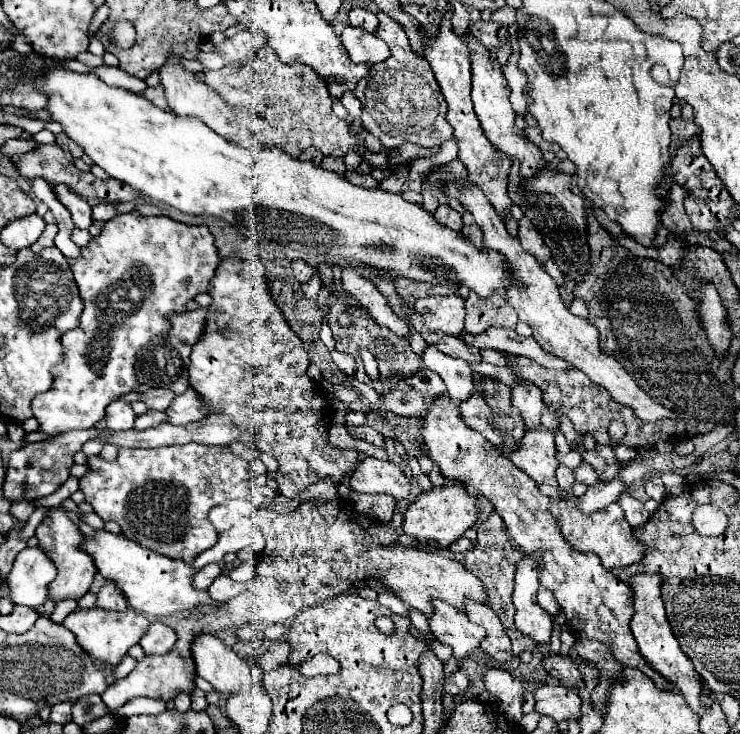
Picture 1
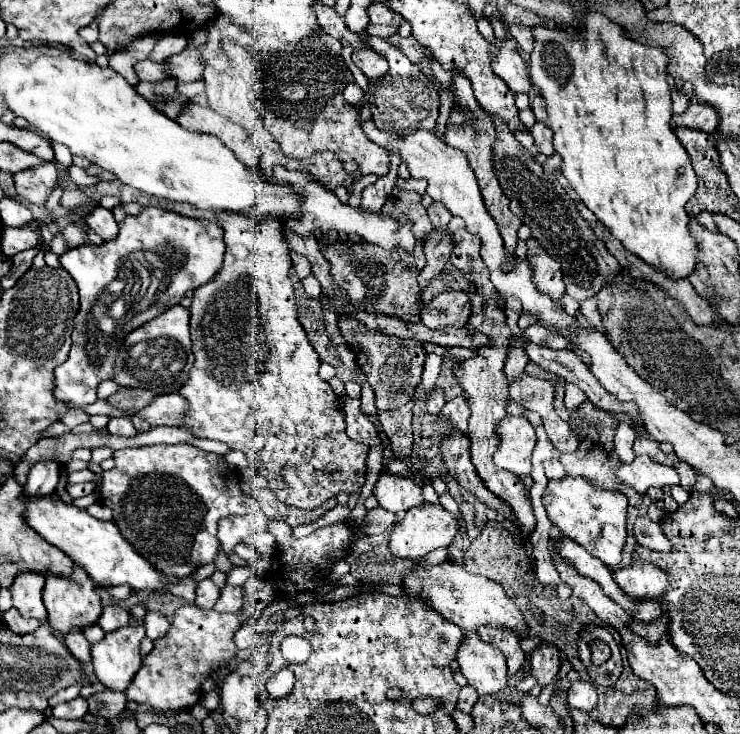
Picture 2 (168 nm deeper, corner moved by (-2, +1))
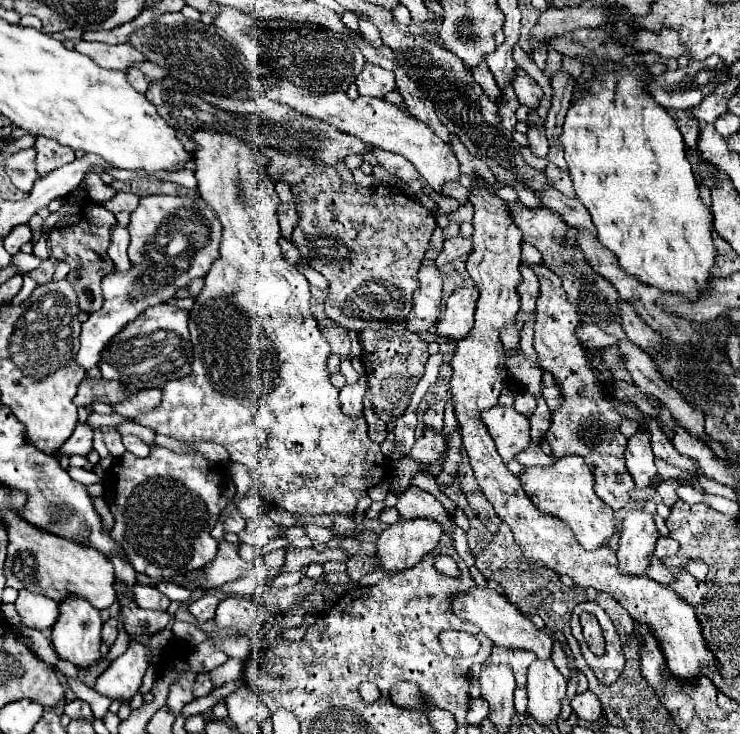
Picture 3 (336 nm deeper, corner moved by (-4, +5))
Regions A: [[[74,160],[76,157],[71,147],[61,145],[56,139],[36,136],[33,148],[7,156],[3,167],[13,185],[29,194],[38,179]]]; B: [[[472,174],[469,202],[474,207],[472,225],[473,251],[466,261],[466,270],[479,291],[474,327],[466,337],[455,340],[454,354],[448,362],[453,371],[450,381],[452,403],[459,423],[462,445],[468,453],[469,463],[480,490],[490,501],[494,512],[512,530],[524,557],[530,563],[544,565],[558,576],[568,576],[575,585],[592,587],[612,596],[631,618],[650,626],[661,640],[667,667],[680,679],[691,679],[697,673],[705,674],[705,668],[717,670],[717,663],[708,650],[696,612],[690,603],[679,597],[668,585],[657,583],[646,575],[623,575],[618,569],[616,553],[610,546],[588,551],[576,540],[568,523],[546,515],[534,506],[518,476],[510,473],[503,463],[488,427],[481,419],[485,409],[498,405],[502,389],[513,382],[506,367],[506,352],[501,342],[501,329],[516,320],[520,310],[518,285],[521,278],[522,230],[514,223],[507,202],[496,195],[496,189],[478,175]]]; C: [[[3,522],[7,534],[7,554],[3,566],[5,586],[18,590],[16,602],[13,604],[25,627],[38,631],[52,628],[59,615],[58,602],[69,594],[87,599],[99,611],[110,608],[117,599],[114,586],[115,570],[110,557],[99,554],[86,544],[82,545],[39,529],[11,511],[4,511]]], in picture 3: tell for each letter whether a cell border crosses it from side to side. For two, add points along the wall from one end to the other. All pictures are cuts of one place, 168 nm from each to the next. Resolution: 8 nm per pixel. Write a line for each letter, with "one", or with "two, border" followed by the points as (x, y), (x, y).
A: two, border (33, 148), (36, 170), (40, 177)
B: one
C: two, border (18, 590), (27, 589), (45, 594), (57, 602)

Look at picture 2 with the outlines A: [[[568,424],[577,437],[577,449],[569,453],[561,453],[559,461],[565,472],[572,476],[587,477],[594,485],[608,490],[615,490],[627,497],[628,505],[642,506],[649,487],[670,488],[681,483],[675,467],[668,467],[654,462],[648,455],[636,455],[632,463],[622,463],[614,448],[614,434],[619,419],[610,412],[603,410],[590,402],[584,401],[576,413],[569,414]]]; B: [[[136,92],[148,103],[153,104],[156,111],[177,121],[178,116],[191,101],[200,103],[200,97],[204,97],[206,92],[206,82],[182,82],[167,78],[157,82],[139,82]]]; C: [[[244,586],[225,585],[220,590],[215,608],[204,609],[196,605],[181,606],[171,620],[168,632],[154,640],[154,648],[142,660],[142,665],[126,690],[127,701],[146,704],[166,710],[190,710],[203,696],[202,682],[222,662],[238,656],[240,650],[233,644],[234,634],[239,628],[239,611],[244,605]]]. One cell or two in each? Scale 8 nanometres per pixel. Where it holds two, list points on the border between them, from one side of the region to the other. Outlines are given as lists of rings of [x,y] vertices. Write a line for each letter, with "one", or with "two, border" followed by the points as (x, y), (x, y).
A: two, border (619, 464), (616, 476), (644, 497)
B: two, border (178, 81), (176, 88), (191, 100)
C: two, border (214, 610), (226, 612), (238, 612)

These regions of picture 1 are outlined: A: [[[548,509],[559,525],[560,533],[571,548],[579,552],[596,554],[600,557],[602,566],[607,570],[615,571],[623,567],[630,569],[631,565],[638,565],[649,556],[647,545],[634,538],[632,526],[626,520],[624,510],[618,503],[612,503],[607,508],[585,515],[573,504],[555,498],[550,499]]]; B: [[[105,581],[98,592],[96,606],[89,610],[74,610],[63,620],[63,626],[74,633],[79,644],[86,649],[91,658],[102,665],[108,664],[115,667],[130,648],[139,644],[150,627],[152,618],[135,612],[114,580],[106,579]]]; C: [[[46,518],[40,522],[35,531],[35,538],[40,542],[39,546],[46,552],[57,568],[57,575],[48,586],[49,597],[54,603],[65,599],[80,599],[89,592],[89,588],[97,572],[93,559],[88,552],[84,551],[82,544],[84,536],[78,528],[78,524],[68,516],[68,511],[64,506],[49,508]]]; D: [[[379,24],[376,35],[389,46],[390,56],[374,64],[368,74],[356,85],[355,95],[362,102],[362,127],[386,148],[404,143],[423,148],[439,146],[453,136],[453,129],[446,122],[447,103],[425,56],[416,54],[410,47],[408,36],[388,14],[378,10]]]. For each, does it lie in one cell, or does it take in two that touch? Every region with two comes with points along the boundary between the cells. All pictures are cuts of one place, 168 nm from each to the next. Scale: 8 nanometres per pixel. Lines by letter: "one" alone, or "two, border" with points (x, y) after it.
A: one
B: two, border (96, 606), (115, 611), (124, 611), (131, 607)
C: one
D: one

